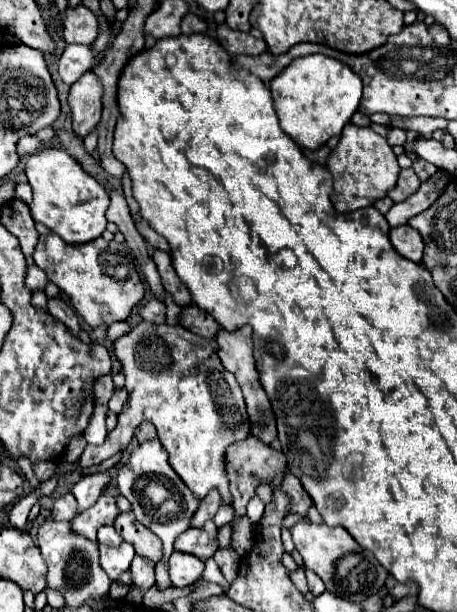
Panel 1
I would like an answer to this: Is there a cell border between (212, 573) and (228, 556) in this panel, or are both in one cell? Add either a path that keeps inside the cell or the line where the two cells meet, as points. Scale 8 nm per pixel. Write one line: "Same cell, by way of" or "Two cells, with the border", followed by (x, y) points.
Two cells, with the border (213, 557), (214, 560), (218, 563), (218, 566), (220, 567), (220, 570), (222, 571), (224, 578), (231, 585)

